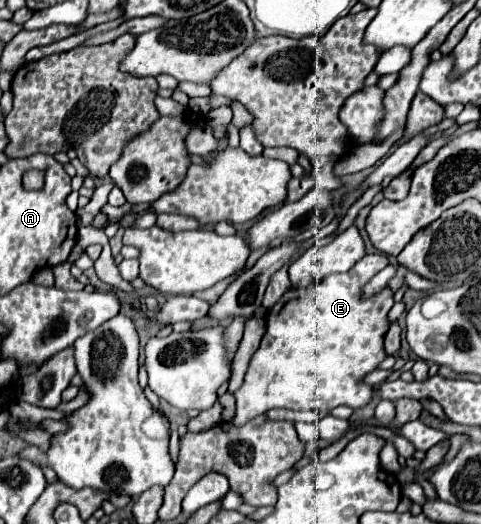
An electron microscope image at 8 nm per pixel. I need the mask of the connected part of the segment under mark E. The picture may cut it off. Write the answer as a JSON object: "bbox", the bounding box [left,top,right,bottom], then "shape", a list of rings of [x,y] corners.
{"bbox":[228,253,394,425],"shape":[[[384,253],[364,255],[350,271],[334,273],[324,277],[320,283],[306,289],[288,289],[282,299],[268,309],[266,315],[266,333],[258,351],[254,353],[248,373],[244,377],[244,385],[234,393],[236,397],[236,413],[228,421],[232,425],[244,425],[258,415],[264,415],[272,407],[284,409],[314,409],[328,415],[338,405],[348,405],[352,409],[366,407],[372,401],[374,389],[364,381],[364,377],[378,369],[378,365],[386,359],[384,335],[388,333],[388,313],[394,305],[394,293],[390,287],[380,289],[372,297],[362,295],[362,287],[388,265],[388,257]]]}

